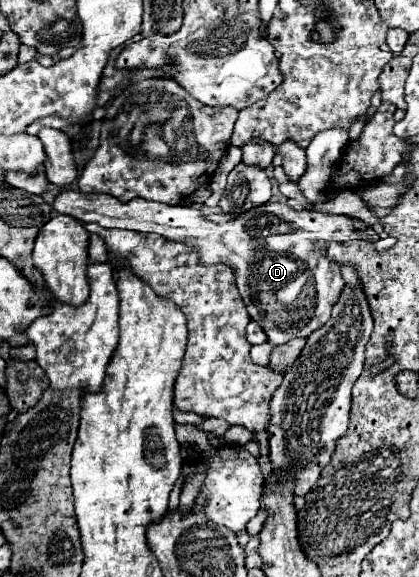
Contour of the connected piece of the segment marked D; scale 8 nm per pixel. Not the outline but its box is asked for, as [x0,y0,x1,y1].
[54,191,380,345]

